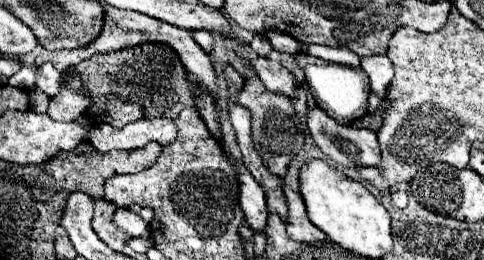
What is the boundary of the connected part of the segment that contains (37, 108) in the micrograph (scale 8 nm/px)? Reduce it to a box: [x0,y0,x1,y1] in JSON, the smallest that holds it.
[29,87,49,113]

